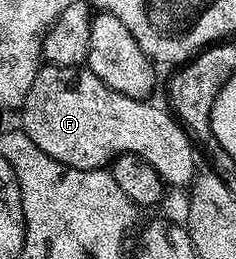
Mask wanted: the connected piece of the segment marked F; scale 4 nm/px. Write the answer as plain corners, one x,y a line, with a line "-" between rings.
41,65
38,76
34,76
34,84
30,84
30,92
19,111
19,125
34,140
46,156
58,160
69,170
98,170
107,167
113,158
120,154
142,156
158,176
169,187
191,187
193,178
198,173
196,154
192,151
193,139
183,125
167,109
151,106
151,101
143,98
131,98
114,88
110,88
94,72
78,66

